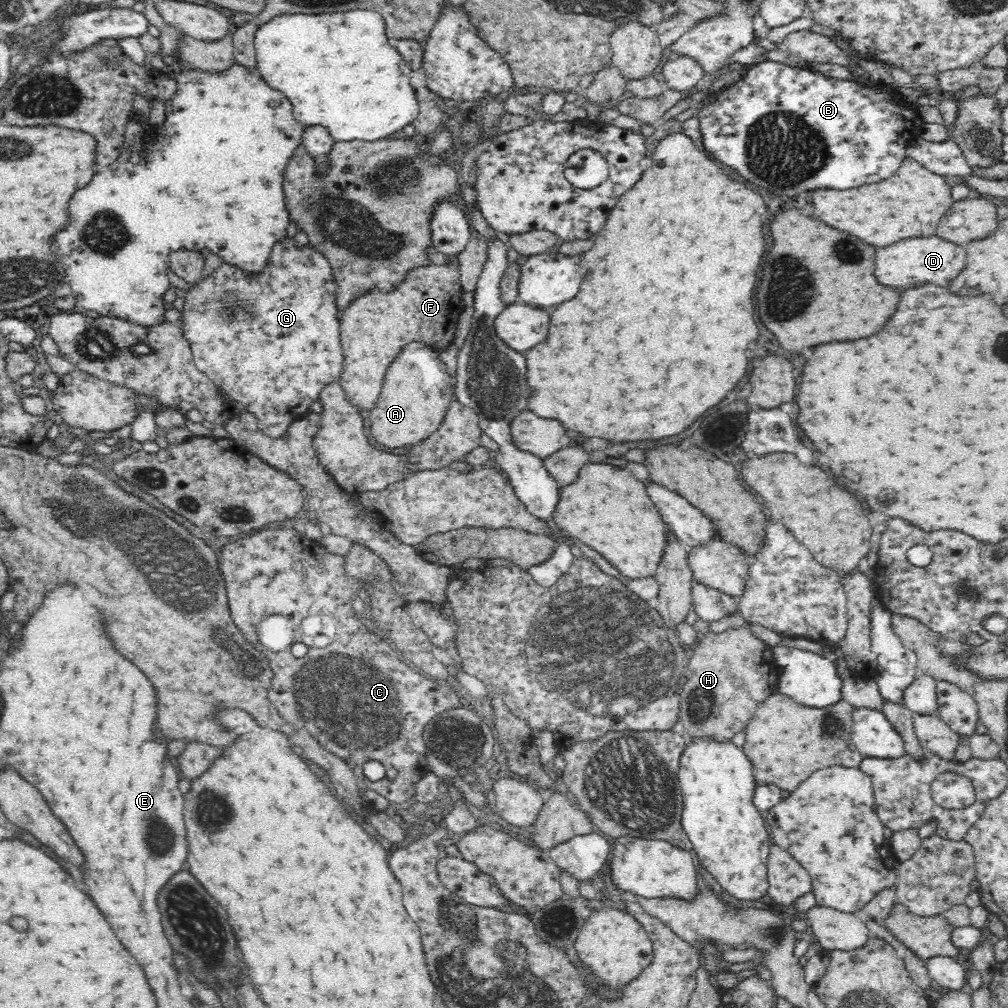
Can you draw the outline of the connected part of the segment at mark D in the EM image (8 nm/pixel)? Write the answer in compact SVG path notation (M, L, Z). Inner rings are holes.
M938 236L908 238L888 248L878 248L874 274L878 276L880 284L890 284L890 286L900 286L900 288L904 286L912 288L916 282L934 282L938 286L948 286L948 282L962 270L966 256L965 244L946 242Z

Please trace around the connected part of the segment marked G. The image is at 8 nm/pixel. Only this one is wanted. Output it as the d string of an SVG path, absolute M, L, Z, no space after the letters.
M287 233L280 236L278 240L272 244L270 255L262 264L262 268L258 268L256 272L249 272L249 269L240 268L236 264L222 260L219 266L212 269L210 273L203 273L198 280L192 282L192 286L185 292L180 291L180 295L184 296L184 304L182 304L182 329L181 333L188 346L190 347L191 358L198 370L201 370L218 388L224 390L232 400L245 406L244 411L254 413L259 420L261 429L272 438L284 436L292 424L304 418L309 414L310 404L319 400L321 392L331 384L338 384L342 380L342 372L344 372L344 350L340 344L340 322L338 322L338 304L336 294L339 284L335 279L333 268L325 254L318 248L314 248L308 243L306 246L298 246L296 240L290 238Z

